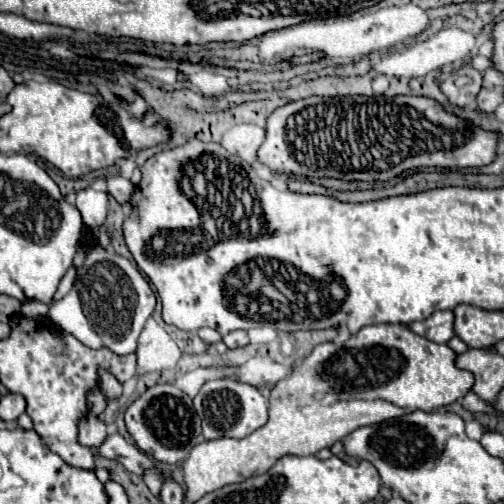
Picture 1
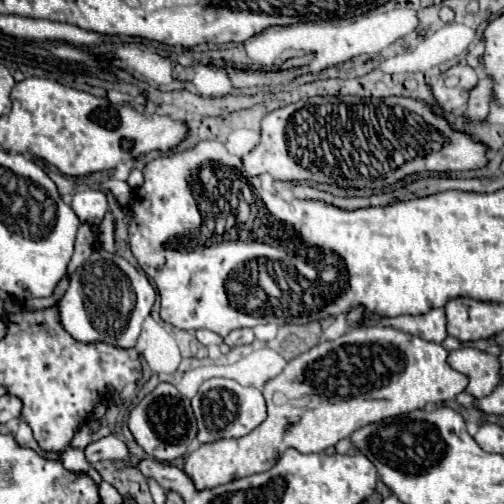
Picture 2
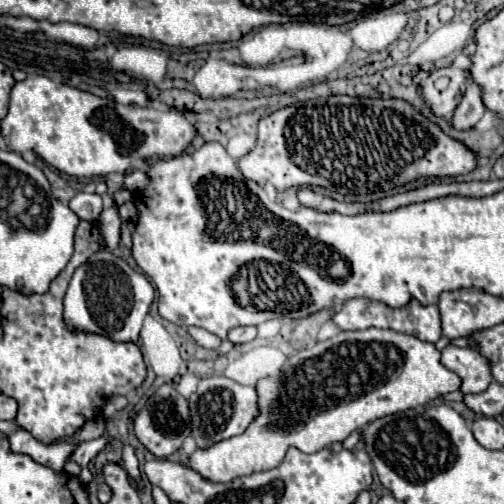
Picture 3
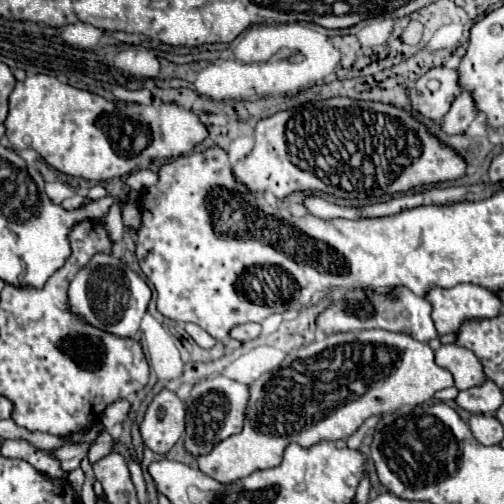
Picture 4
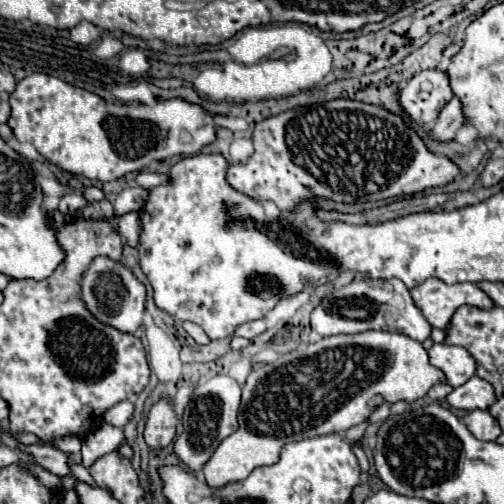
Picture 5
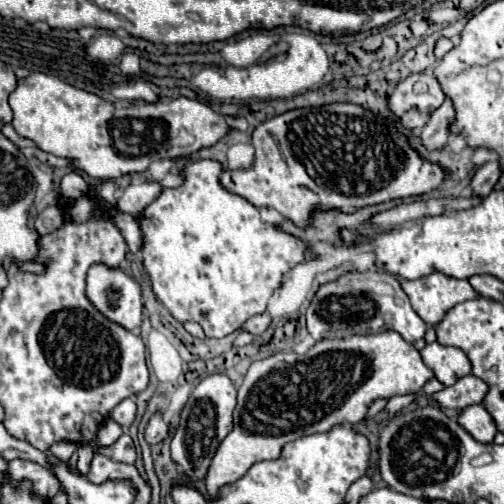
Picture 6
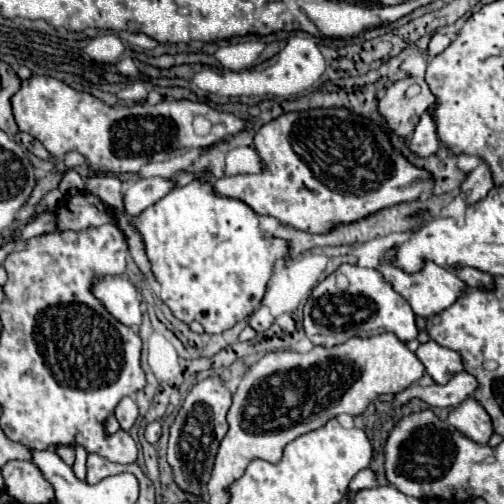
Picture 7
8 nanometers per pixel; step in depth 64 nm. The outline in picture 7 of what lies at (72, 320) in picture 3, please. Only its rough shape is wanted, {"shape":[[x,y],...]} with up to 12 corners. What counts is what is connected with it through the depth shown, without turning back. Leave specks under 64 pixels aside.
{"shape":[[126,276],[94,286],[106,310],[126,326],[142,324],[140,294]]}

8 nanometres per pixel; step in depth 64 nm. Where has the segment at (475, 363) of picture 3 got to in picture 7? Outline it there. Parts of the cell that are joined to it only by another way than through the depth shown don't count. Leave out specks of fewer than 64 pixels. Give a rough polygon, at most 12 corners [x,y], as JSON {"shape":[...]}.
{"shape":[[432,340],[416,356],[436,384],[464,370],[460,356]]}

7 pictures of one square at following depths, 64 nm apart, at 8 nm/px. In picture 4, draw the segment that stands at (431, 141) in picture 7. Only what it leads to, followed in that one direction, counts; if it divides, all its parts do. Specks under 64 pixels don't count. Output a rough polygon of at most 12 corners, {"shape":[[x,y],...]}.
{"shape":[[472,96],[454,98],[442,120],[446,134],[462,134],[476,118]]}

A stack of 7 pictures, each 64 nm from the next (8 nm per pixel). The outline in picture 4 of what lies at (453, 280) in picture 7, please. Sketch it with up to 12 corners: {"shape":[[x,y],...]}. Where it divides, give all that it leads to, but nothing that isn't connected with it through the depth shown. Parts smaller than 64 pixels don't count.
{"shape":[[476,284],[430,288],[438,334],[466,318],[492,318],[500,300]]}

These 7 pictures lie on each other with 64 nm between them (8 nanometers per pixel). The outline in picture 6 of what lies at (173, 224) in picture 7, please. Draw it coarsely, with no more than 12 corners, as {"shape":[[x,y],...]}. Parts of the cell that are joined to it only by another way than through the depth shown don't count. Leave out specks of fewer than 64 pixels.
{"shape":[[188,162],[138,218],[154,294],[210,338],[264,312],[302,240]]}

